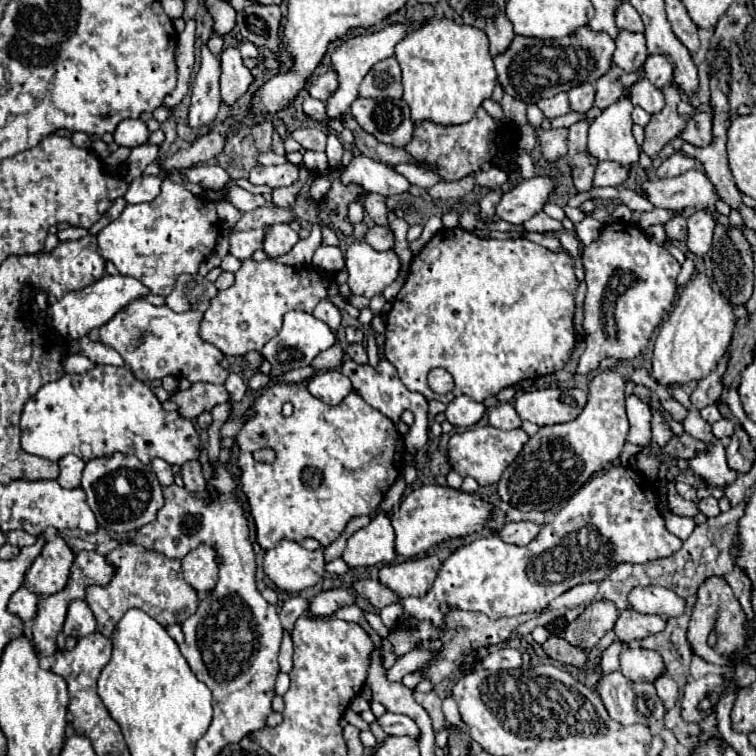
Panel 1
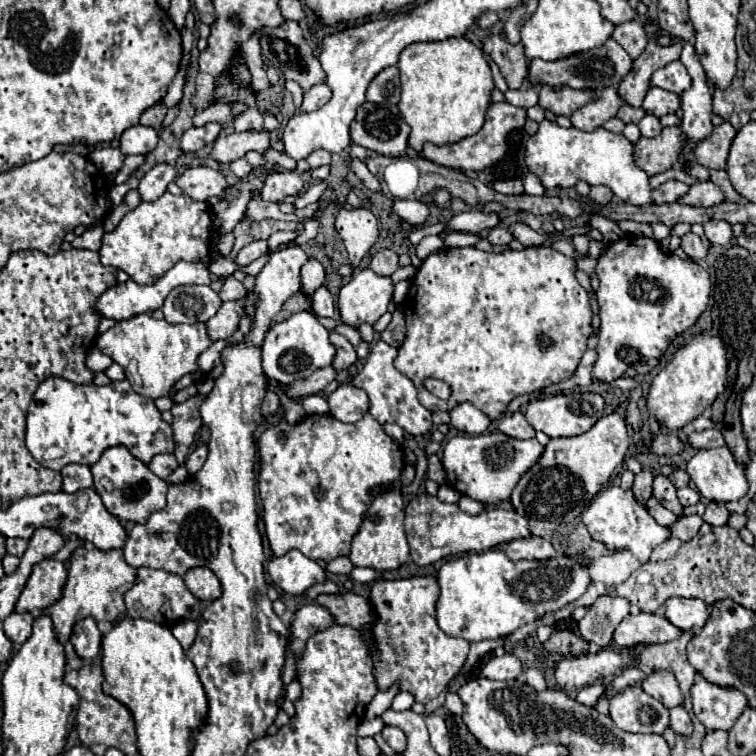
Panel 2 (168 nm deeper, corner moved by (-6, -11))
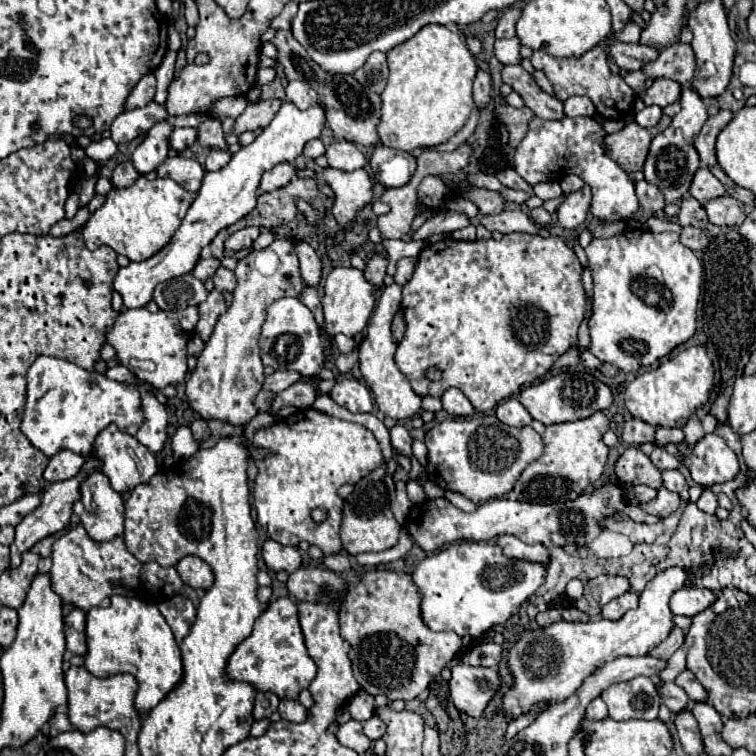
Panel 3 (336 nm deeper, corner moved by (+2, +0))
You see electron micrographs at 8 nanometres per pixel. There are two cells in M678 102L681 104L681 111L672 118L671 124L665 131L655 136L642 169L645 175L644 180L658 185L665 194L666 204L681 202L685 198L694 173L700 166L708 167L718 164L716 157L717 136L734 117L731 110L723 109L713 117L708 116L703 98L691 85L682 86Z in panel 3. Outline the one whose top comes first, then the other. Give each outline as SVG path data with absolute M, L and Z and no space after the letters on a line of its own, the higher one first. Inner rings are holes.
M691 85L682 86L678 102L681 104L681 111L672 118L671 124L665 131L655 136L642 169L644 180L658 185L665 194L666 204L681 202L688 194L694 173L700 168L700 158L695 150L694 140L708 120L703 98Z
M721 109L716 115L708 116L707 122L694 140L695 150L700 158L700 166L708 167L718 164L716 157L716 139L721 130L733 119L731 110Z

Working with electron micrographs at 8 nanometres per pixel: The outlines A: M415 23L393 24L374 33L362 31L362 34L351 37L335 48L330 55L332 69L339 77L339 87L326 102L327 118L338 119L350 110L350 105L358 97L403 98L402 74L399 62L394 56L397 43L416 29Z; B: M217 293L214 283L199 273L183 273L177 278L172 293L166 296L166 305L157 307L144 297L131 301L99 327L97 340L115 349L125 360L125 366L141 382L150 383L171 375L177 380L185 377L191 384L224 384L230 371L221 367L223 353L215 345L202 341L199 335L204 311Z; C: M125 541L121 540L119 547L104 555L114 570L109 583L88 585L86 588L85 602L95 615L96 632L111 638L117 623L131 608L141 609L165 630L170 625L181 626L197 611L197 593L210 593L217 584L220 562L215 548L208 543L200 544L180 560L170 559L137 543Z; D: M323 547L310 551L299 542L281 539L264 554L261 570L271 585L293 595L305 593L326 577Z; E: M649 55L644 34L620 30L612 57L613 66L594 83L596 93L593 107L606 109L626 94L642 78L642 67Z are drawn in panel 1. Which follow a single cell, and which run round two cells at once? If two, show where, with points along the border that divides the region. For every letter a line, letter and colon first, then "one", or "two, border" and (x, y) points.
A: two, border (393, 56), (379, 60), (364, 75), (357, 88), (358, 96)
B: two, border (166, 305), (177, 312), (190, 309), (203, 312)
C: two, border (181, 560), (182, 575), (197, 592)
D: one
E: two, border (613, 65), (626, 72), (634, 72), (637, 69), (641, 70)

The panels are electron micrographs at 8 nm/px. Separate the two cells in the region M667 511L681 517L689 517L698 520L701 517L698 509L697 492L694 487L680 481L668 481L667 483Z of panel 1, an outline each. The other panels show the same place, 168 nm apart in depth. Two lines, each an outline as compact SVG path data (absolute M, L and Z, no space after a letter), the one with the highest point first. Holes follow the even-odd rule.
M668 481L667 487L666 506L669 505L669 507L666 507L667 511L681 517L689 517L696 521L700 519L701 514L696 502L685 500L683 497L680 497L679 493L676 491L674 481Z
M676 481L675 487L677 493L679 493L680 497L683 497L683 499L696 503L698 502L696 489L694 489L694 487L691 487L691 485Z

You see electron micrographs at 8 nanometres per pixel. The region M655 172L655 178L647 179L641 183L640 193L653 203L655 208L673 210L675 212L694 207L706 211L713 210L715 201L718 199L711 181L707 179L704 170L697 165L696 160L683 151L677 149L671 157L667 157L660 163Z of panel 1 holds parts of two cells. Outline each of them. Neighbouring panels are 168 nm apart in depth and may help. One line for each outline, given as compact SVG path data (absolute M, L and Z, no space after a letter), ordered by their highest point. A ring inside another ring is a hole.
M677 149L671 157L667 157L663 163L660 163L660 167L654 172L656 178L677 177L696 167L698 167L696 160Z
M699 166L677 177L647 179L641 183L639 192L655 208L675 212L686 207L713 210L718 199L715 187Z

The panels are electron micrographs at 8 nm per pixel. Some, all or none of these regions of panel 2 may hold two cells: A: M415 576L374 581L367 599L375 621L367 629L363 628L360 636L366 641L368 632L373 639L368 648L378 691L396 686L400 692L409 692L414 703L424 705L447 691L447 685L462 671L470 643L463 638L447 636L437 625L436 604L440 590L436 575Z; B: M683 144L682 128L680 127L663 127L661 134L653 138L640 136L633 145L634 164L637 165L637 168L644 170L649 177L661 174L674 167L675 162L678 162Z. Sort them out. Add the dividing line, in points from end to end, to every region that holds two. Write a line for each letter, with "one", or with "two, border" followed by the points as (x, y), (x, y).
A: one
B: one

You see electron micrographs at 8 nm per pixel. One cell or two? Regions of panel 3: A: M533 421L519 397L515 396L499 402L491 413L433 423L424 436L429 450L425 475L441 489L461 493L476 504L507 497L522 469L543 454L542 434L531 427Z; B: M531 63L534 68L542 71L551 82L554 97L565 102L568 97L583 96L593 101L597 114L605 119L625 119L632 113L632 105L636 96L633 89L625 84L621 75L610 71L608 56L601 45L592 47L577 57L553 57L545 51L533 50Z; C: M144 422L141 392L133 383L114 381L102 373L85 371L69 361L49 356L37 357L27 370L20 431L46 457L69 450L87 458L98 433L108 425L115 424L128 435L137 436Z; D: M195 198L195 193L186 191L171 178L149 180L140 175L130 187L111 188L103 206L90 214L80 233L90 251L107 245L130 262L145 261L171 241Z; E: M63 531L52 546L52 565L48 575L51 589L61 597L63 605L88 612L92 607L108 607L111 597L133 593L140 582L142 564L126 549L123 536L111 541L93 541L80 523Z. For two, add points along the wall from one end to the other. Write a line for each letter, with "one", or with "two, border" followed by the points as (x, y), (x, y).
A: two, border (492, 413), (509, 426), (530, 426)
B: one
C: one
D: one
E: one

